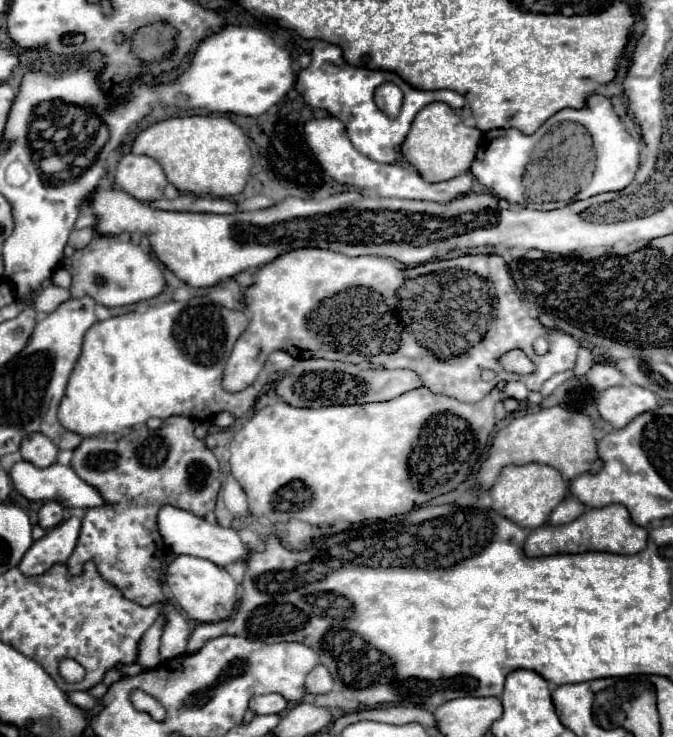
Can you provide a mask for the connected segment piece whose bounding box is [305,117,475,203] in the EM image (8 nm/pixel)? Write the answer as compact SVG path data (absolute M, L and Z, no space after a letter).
M325 117L325 119L313 119L305 123L305 139L307 145L311 147L311 151L315 153L315 157L319 159L321 167L325 169L325 173L329 173L329 177L333 177L337 183L345 183L345 185L353 185L359 189L373 189L377 191L379 197L399 197L399 199L425 199L425 201L439 201L439 203L447 203L459 195L465 195L471 191L473 185L473 175L471 173L463 173L455 179L443 181L443 183L429 183L425 181L411 165L383 165L383 163L375 163L371 159L367 159L365 155L361 155L349 141L345 125L337 119L337 117Z

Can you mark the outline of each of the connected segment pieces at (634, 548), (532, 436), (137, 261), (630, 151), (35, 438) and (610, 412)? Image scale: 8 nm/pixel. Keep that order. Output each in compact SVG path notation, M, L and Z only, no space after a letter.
M605 505L601 509L587 509L581 517L571 523L557 527L537 527L525 541L525 555L543 557L555 553L585 553L585 551L607 551L619 555L633 555L645 549L649 531L631 521L629 511L623 505Z
M549 407L537 413L529 413L513 419L509 425L499 429L489 449L487 461L477 473L477 489L491 489L505 465L525 465L525 463L543 463L557 469L565 481L585 473L597 471L601 461L597 457L597 441L593 437L593 423L587 415L569 411L563 407Z
M97 235L87 247L77 249L69 259L65 259L65 269L71 273L71 297L93 297L99 305L119 307L131 305L137 301L145 301L157 297L165 289L163 271L141 245L123 241L113 235Z
M591 95L585 109L563 109L547 119L533 135L523 135L517 129L493 129L483 135L471 173L481 185L491 189L497 197L525 207L551 205L563 207L571 201L589 199L607 191L625 189L639 169L639 143L627 133L625 125L603 95Z
M33 433L33 435L25 435L25 439L21 441L21 457L29 463L33 463L35 467L49 467L57 461L57 445L41 435L41 433Z
M639 385L605 389L597 401L599 415L615 429L625 427L631 419L645 411L651 411L653 407L657 407L657 397L653 395L653 391Z

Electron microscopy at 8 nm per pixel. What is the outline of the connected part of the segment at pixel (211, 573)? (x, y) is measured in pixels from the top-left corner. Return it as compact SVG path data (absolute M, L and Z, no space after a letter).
M177 555L165 571L165 583L171 589L175 603L189 615L189 619L201 621L201 623L211 623L211 621L221 621L227 619L237 601L237 583L231 579L231 575L223 569L217 567L215 563L191 555Z

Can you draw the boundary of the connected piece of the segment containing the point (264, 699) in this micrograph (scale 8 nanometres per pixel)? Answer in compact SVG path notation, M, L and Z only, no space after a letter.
M279 693L269 695L255 695L249 701L249 709L255 715L271 715L271 713L283 713L287 709L287 699Z

